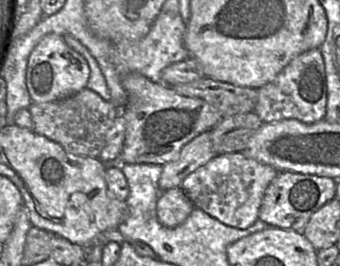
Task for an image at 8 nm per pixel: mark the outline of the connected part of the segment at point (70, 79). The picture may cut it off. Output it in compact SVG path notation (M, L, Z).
M44 36L29 55L26 67L26 87L34 103L53 102L70 97L86 88L90 69L85 58L69 47L63 36Z

